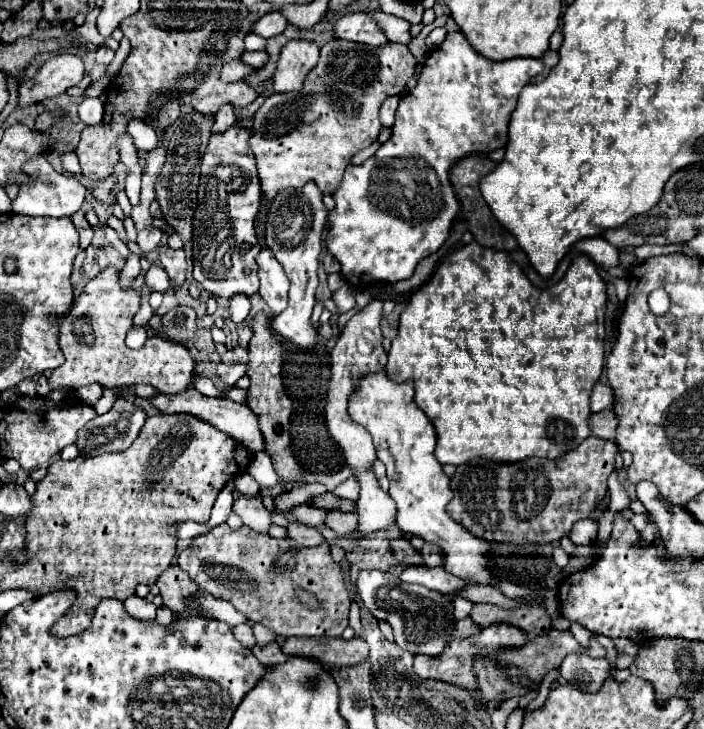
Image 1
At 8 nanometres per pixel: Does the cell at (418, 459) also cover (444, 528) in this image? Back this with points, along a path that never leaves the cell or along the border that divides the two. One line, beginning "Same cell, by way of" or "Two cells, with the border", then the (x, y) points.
Same cell, by way of (425, 504), (435, 526)

